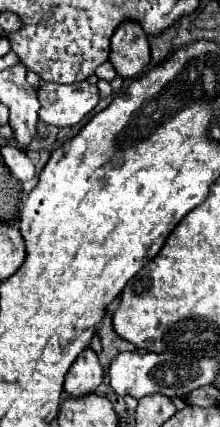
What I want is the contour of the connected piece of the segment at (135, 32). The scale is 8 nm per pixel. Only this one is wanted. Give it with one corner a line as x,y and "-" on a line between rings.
123,21
113,37
111,37
111,55
109,61
113,63
115,71
123,79
137,77
151,59
149,53
149,37
137,21

